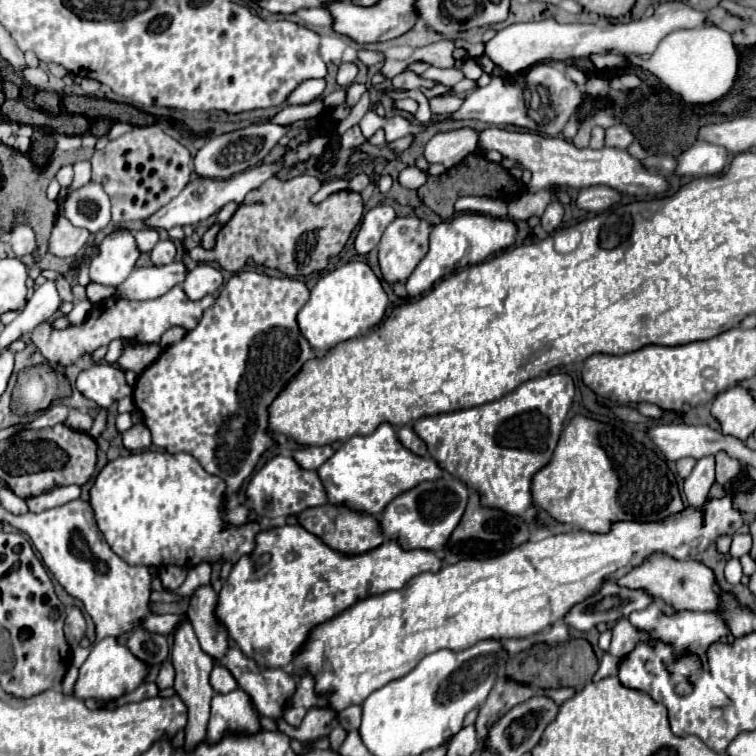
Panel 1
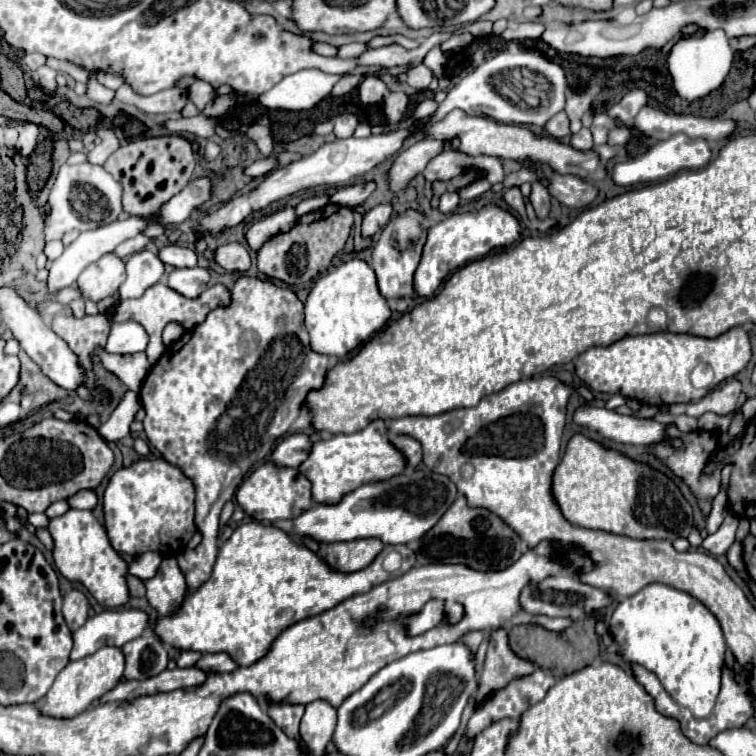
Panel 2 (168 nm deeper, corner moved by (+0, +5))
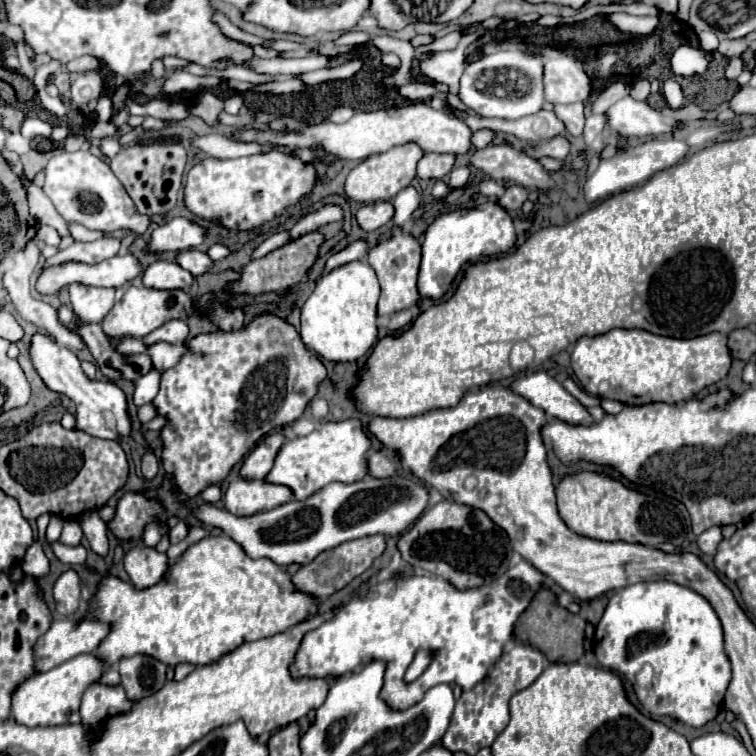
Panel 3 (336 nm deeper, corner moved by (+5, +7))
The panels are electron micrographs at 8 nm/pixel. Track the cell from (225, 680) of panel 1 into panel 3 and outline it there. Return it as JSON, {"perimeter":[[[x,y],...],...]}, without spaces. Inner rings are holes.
{"perimeter":[[[93,684],[85,690],[81,698],[81,724],[85,732],[99,736],[105,728],[105,722],[111,716],[129,712],[133,706],[131,700],[127,700],[121,686],[101,686]]]}

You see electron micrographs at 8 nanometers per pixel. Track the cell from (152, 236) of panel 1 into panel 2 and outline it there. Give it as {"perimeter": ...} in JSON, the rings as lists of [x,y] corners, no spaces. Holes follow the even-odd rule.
{"perimeter":[[[138,234],[138,236],[134,236],[134,238],[126,240],[124,244],[120,244],[120,246],[114,250],[114,254],[118,254],[120,258],[128,258],[128,256],[132,256],[132,254],[136,254],[136,252],[144,250],[148,242],[150,242],[150,238],[148,238],[148,236]]]}

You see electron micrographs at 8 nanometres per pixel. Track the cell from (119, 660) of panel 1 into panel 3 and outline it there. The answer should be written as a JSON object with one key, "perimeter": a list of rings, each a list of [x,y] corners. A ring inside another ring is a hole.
{"perimeter":[[[81,654],[71,658],[49,672],[35,674],[31,680],[25,680],[15,688],[11,696],[11,716],[17,724],[23,726],[61,726],[69,722],[69,714],[79,710],[81,696],[85,688],[95,684],[103,672],[103,662],[95,654]]]}

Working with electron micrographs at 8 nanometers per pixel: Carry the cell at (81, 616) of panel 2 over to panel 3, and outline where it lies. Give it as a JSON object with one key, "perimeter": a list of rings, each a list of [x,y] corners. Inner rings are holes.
{"perimeter":[[[67,570],[57,578],[53,586],[53,596],[57,602],[57,612],[61,614],[77,612],[79,600],[81,600],[81,588],[79,588],[79,576],[75,570]]]}

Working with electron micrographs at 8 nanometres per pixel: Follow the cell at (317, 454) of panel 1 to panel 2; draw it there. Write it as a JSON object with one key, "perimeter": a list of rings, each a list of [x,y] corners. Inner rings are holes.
{"perimeter":[[[290,434],[278,442],[272,452],[272,462],[278,466],[298,468],[304,458],[308,458],[308,450],[312,448],[312,440],[306,434]]]}

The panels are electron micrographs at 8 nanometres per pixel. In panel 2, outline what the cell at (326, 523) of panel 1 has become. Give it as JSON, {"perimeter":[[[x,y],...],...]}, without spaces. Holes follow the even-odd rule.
{"perimeter":[[[360,538],[360,540],[350,540],[350,542],[332,542],[332,544],[322,542],[318,554],[334,570],[352,572],[352,570],[366,568],[380,554],[382,548],[384,544],[378,538]]]}

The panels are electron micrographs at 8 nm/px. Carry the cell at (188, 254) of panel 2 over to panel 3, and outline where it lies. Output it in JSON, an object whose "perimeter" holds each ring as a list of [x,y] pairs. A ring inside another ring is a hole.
{"perimeter":[[[185,250],[181,252],[175,262],[179,262],[185,270],[189,270],[195,278],[201,276],[201,274],[207,274],[211,268],[213,268],[213,260],[209,258],[209,254],[205,252],[199,252],[199,250]]]}

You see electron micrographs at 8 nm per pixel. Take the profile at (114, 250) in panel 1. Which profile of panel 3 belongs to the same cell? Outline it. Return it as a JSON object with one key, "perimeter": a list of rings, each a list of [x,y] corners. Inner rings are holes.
{"perimeter":[[[73,284],[69,288],[71,306],[81,324],[101,324],[115,304],[114,288],[87,288]]]}

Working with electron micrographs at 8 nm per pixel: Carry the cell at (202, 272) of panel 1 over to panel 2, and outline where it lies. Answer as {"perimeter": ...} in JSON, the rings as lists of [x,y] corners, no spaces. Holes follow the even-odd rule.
{"perimeter":[[[202,266],[176,268],[166,278],[166,284],[186,298],[198,298],[208,288],[208,282],[210,282],[210,272],[208,268]]]}

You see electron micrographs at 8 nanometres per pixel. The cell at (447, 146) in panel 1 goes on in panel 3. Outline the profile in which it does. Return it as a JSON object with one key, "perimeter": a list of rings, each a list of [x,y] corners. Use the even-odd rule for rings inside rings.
{"perimeter":[[[415,144],[395,146],[395,148],[391,148],[391,150],[383,152],[383,154],[369,156],[367,160],[363,160],[357,168],[353,168],[349,172],[347,182],[345,182],[345,196],[349,200],[363,202],[363,204],[393,198],[397,192],[401,192],[405,186],[411,184],[411,180],[415,178],[415,166],[417,166],[421,156],[423,156],[423,150],[419,146],[415,146]]]}

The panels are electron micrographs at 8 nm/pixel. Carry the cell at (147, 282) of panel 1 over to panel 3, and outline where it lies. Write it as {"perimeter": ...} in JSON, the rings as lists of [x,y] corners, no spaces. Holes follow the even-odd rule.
{"perimeter":[[[123,254],[113,256],[111,260],[103,260],[99,264],[83,264],[83,262],[61,262],[55,266],[45,266],[37,278],[35,290],[43,296],[59,294],[63,288],[71,284],[83,286],[125,286],[129,280],[141,274],[141,264],[137,256]]]}

